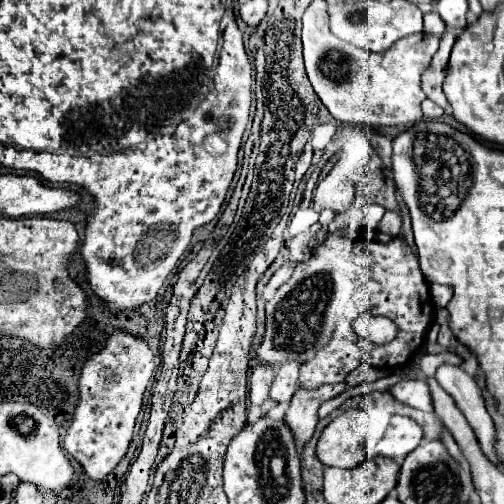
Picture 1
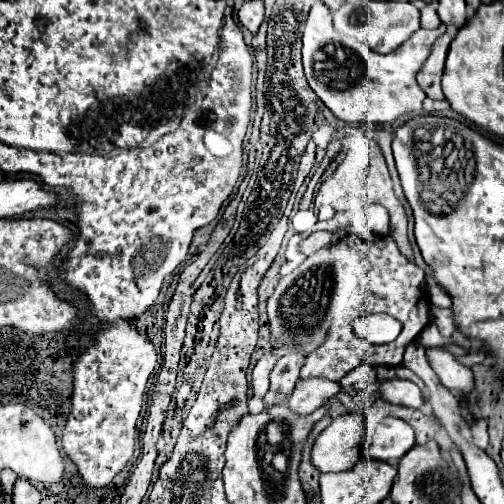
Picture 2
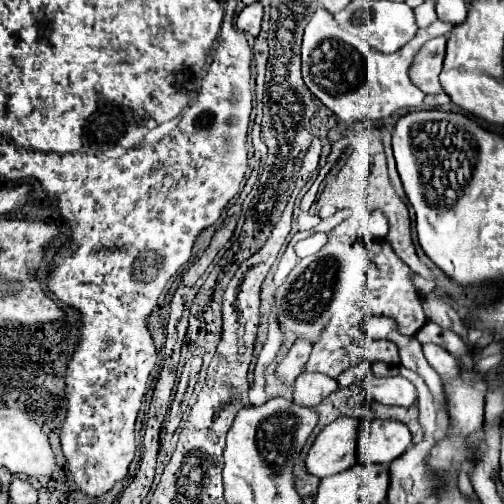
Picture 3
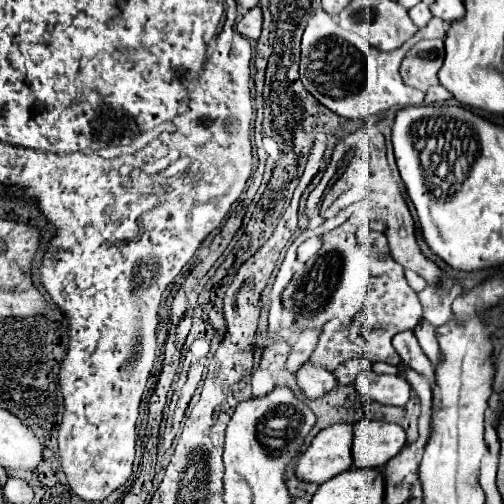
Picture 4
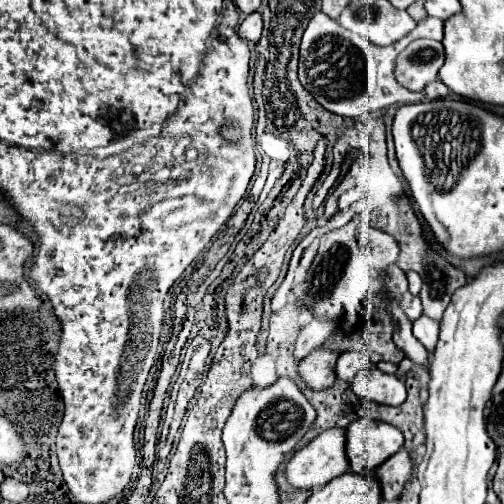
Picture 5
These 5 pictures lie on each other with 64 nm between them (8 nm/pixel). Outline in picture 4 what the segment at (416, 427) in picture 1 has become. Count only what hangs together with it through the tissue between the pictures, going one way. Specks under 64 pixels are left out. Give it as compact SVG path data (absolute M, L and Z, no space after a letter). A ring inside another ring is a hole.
M360 420L354 424L352 458L358 468L380 468L406 446L402 426L384 420Z

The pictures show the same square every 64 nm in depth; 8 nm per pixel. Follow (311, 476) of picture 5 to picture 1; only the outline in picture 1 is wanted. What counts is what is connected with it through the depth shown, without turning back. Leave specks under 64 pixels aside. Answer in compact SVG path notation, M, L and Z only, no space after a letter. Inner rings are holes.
M372 402L370 406L364 408L352 408L346 410L344 414L336 416L322 432L318 446L316 446L316 454L320 458L320 462L324 466L338 466L338 468L354 468L356 464L364 462L366 458L376 456L376 444L384 438L384 432L388 430L390 418L394 416L394 412L386 414L382 410L378 410Z

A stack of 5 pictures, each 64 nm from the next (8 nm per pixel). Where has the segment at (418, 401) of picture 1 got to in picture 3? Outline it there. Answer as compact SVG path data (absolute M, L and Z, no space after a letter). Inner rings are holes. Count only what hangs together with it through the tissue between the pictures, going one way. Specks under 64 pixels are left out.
M366 376L364 390L374 400L382 404L392 404L392 406L414 406L418 400L418 392L414 384L402 376L394 376L394 378Z

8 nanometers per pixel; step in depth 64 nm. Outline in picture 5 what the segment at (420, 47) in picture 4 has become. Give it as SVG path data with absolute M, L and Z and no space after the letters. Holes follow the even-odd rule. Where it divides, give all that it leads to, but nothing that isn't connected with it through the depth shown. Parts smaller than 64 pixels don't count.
M414 40L396 60L396 80L408 90L424 90L426 84L438 80L438 68L444 64L444 46L436 40Z

